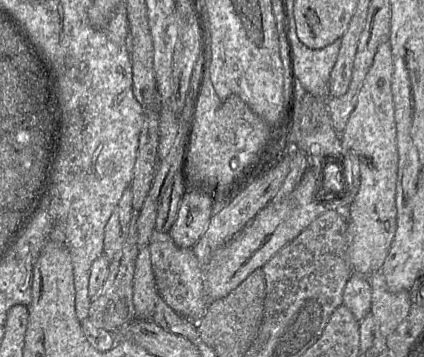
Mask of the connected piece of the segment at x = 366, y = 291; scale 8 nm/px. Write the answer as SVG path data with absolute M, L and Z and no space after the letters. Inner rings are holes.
M353 272L343 291L343 304L361 321L371 312L371 301L372 290L368 276Z

